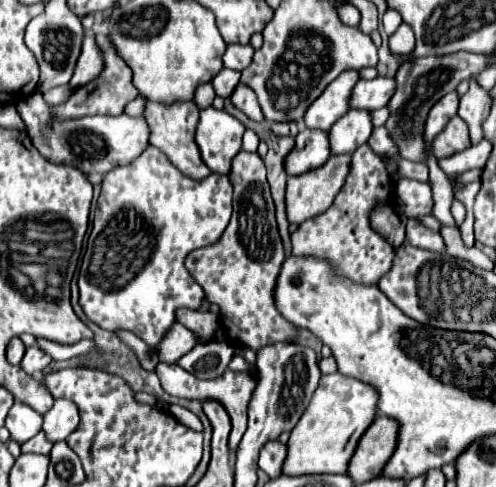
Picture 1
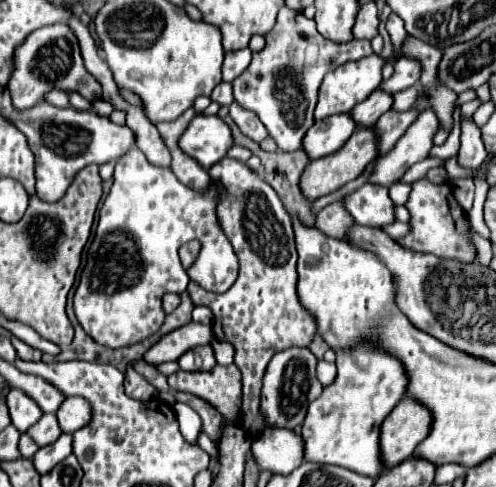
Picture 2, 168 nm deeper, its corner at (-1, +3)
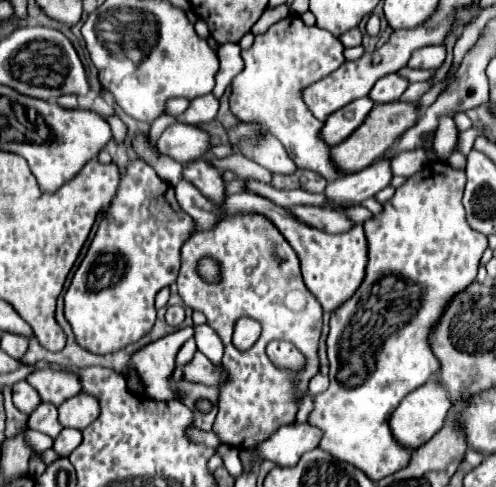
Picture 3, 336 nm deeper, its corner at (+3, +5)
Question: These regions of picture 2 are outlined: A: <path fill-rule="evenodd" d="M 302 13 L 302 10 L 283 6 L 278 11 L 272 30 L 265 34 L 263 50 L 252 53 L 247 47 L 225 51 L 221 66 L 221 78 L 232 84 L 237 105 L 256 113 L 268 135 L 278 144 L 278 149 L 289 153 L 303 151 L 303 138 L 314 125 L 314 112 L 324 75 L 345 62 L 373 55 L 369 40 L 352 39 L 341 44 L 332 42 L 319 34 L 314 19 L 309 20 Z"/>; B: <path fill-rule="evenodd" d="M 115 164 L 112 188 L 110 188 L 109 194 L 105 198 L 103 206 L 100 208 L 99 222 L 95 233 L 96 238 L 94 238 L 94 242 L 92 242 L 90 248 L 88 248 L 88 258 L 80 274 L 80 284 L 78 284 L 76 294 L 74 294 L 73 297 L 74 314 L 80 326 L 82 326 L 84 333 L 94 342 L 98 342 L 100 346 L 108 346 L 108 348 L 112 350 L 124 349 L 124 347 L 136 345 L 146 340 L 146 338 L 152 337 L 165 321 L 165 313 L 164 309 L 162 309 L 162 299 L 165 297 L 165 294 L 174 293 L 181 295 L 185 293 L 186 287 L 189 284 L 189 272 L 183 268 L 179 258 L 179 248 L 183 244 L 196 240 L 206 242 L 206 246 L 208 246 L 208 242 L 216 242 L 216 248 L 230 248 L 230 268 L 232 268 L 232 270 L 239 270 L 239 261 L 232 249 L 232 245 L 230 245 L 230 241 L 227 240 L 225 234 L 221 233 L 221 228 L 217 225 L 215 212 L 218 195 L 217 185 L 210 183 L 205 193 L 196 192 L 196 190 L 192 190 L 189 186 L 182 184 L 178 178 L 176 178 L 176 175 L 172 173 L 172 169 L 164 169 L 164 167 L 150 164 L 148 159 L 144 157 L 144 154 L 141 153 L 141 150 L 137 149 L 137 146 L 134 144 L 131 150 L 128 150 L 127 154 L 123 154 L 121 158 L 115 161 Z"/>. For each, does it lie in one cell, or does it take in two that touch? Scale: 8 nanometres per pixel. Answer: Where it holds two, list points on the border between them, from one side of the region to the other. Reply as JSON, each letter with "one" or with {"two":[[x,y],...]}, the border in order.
{"A":{"two":[[252,53],[247,67],[230,82]]},"B":"one"}

